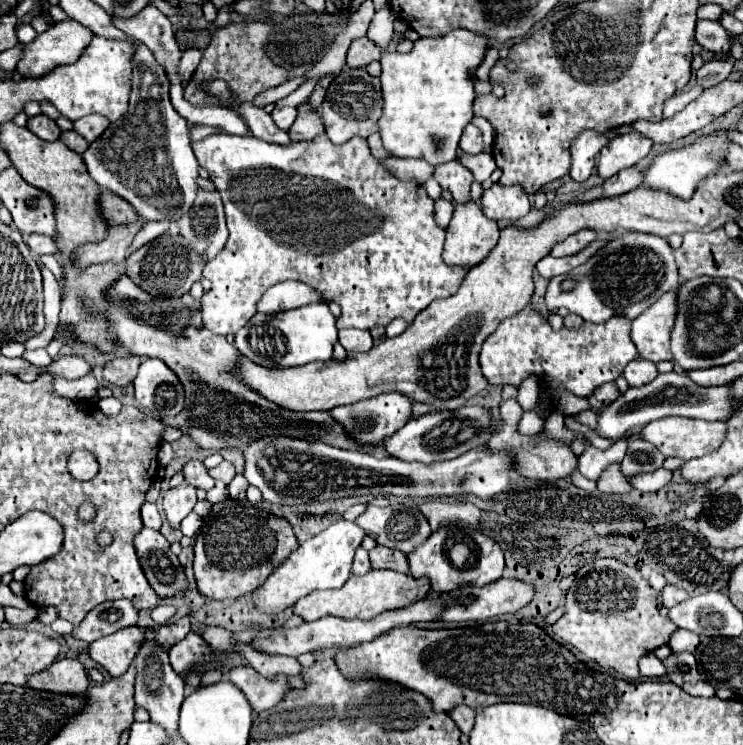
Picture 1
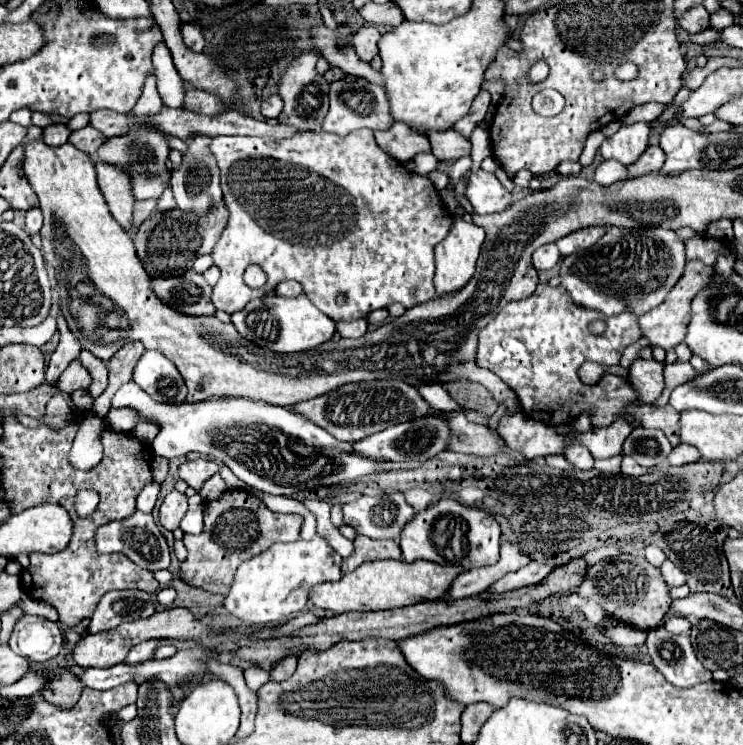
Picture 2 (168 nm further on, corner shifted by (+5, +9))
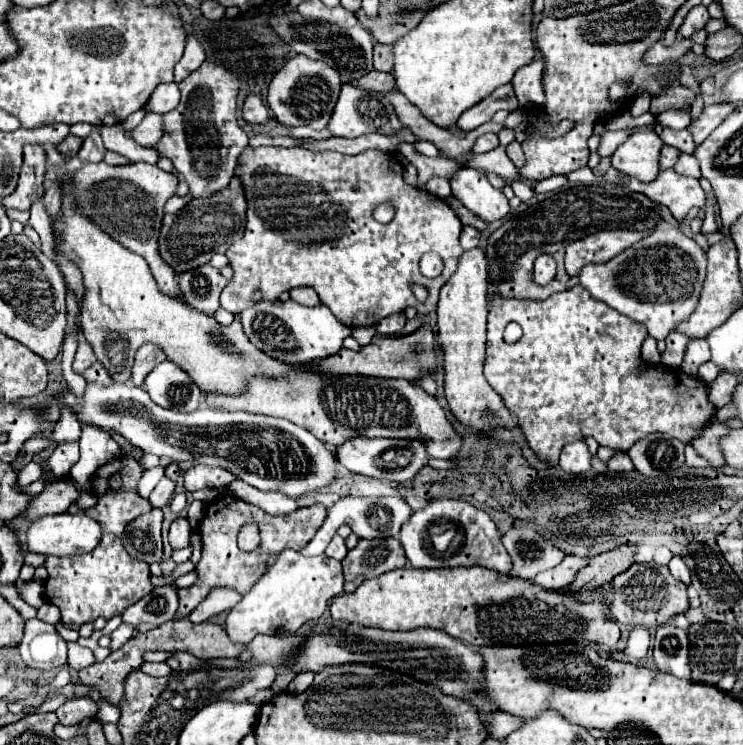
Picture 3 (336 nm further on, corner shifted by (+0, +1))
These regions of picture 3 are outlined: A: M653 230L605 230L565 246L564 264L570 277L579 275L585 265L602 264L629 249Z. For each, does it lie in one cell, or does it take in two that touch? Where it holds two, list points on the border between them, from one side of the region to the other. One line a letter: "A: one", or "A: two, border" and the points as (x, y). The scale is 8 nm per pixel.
A: one

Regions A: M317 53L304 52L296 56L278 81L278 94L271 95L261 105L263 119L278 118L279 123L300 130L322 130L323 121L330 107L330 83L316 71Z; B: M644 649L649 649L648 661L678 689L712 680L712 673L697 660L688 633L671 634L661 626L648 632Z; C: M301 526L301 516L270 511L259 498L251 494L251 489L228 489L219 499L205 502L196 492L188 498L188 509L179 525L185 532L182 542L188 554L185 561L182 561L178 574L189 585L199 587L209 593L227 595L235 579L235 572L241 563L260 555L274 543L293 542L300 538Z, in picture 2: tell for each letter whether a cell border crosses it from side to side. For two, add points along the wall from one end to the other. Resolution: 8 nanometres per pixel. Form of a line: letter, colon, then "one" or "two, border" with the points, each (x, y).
A: two, border (279, 94), (283, 105), (278, 117)
B: one
C: two, border (204, 502), (201, 510), (203, 516), (201, 532), (185, 534)

